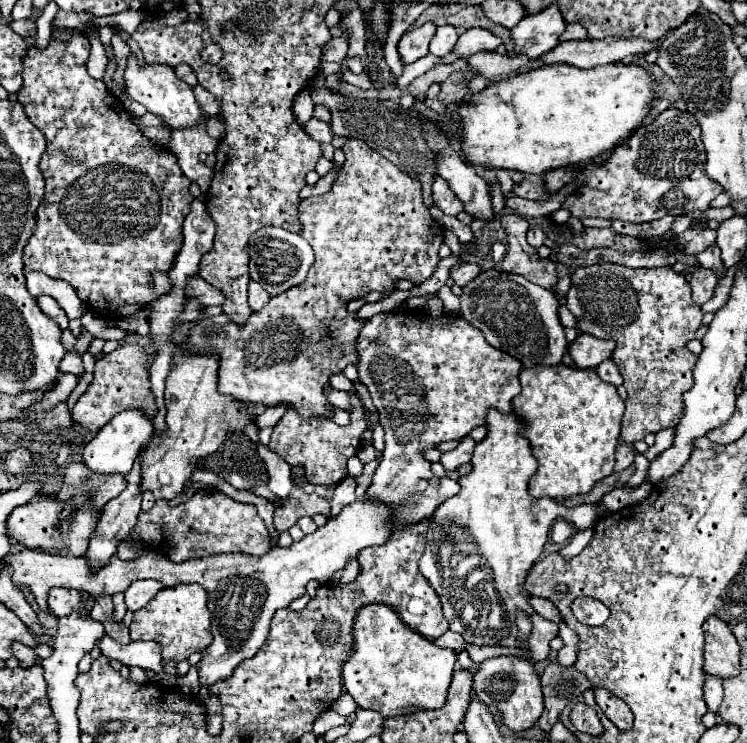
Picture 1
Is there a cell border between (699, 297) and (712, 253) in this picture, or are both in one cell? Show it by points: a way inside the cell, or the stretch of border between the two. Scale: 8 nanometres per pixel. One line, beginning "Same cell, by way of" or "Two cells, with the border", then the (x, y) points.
Two cells, with the border (698, 265), (701, 265), (703, 268), (706, 269), (711, 269), (715, 273), (715, 276), (718, 278), (718, 281)

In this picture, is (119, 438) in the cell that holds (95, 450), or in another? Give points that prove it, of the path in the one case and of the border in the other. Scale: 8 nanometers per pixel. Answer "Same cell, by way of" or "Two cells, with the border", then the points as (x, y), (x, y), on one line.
Same cell, by way of (107, 448)

